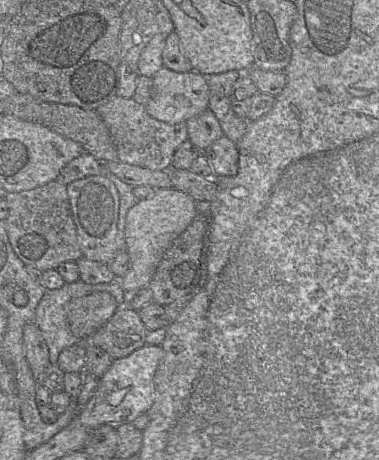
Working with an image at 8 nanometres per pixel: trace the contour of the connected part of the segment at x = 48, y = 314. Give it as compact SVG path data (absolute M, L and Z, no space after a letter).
M115 278L113 281L109 283L99 283L99 284L88 284L79 279L72 283L65 282L64 285L60 288L47 289L45 291L42 299L40 300L36 308L33 321L41 330L45 342L48 346L50 364L54 365L58 364L59 354L64 348L71 346L73 344L77 344L82 340L86 340L86 339L79 339L72 333L68 324L67 306L69 302L74 298L81 297L95 291L106 291L111 295L113 295L119 307L120 306L130 307L130 301L132 300L137 290L124 291L121 285L121 280Z

